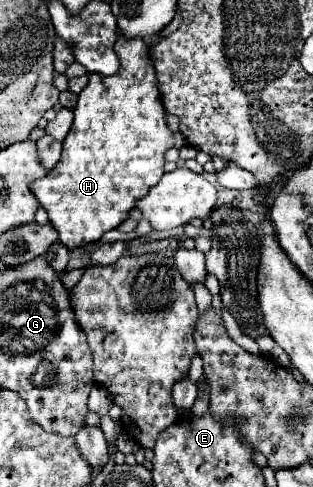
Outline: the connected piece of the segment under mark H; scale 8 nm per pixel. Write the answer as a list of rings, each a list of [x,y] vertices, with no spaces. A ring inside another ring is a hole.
[[[119,38],[115,42],[115,54],[121,64],[119,72],[113,76],[89,74],[89,86],[79,94],[79,102],[73,110],[73,126],[63,140],[61,162],[45,178],[35,180],[29,186],[39,204],[47,210],[49,224],[59,232],[59,240],[67,250],[87,246],[89,242],[99,242],[105,232],[127,220],[129,212],[135,208],[135,202],[163,176],[165,152],[175,146],[173,132],[165,122],[165,108],[161,104],[149,48],[141,38]]]

